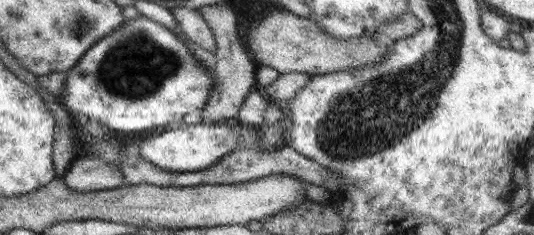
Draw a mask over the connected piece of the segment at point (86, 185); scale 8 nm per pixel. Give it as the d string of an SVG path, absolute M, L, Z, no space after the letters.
M84 156L73 158L61 178L69 189L77 192L108 190L125 185L119 168Z

